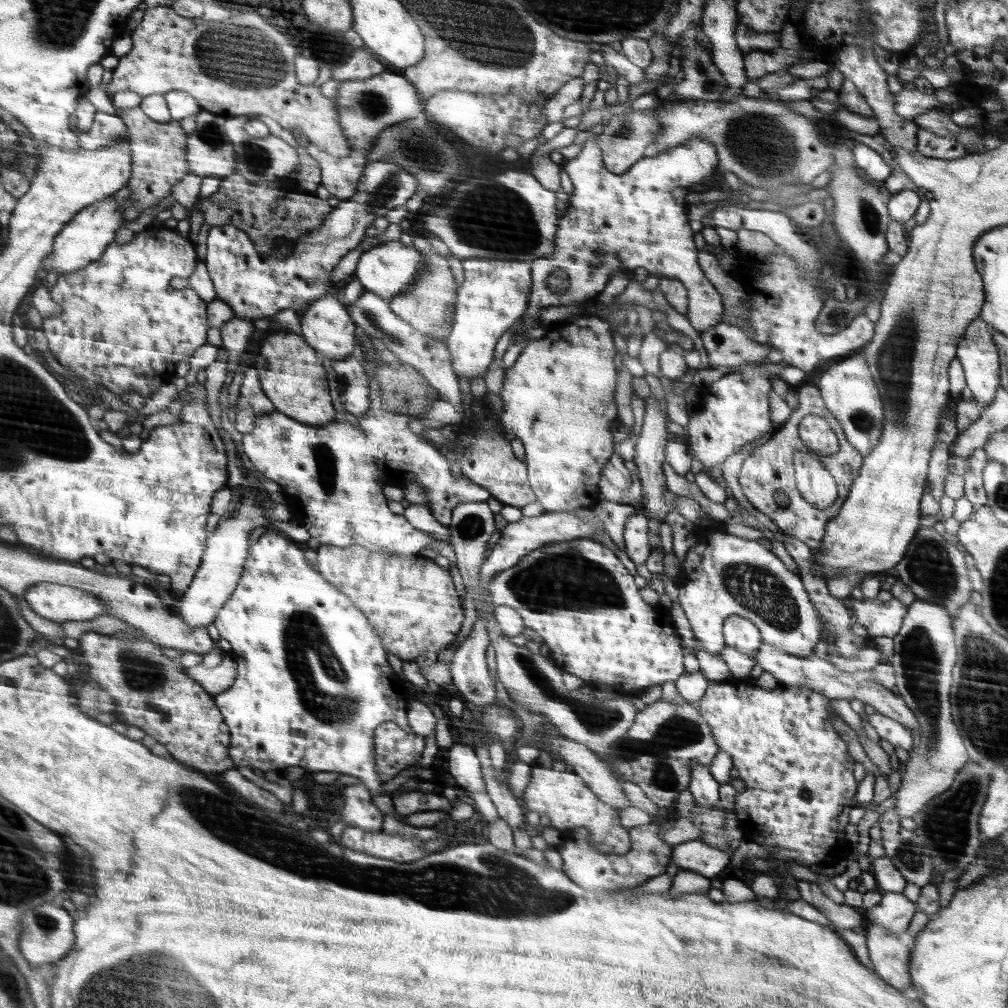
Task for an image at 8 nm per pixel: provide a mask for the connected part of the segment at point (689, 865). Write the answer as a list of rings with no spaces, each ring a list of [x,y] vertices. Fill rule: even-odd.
[[[698,839],[677,844],[673,848],[672,862],[679,870],[694,871],[712,879],[728,872],[730,854],[712,848]]]

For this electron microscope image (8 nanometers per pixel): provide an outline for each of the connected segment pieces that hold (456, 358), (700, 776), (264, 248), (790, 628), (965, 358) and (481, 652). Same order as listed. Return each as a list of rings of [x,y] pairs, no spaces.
[[[464,260],[463,271],[464,282],[456,292],[454,322],[445,343],[450,349],[456,376],[464,376],[471,382],[475,376],[484,378],[498,339],[526,314],[534,279],[531,261]]]
[[[696,763],[691,772],[691,787],[688,788],[693,800],[701,808],[713,808],[719,804],[718,788],[720,783],[712,776],[709,767]]]
[[[240,173],[223,177],[221,190],[214,196],[199,199],[195,203],[196,210],[204,212],[205,221],[211,229],[216,225],[235,224],[250,233],[261,253],[271,254],[276,237],[296,240],[306,231],[320,227],[329,216],[328,212],[334,210],[326,200],[314,198],[314,194],[306,196],[290,192],[280,196],[278,184],[278,181],[251,182]]]
[[[731,533],[726,534],[724,540],[720,540],[720,536],[718,540],[708,540],[708,550],[701,555],[695,554],[695,547],[692,547],[686,554],[681,577],[677,581],[682,610],[695,639],[700,640],[709,654],[716,656],[724,650],[723,623],[732,615],[738,615],[747,617],[759,627],[764,643],[801,658],[814,655],[814,647],[820,640],[820,630],[824,625],[819,612],[802,586],[803,580],[798,578],[798,574],[786,570],[782,560],[776,558],[765,541],[743,539]]]
[[[978,318],[970,324],[959,342],[956,359],[960,360],[974,400],[986,408],[994,400],[996,390],[1001,387],[998,349],[987,322]]]
[[[480,616],[474,622],[472,630],[466,639],[454,647],[449,670],[453,685],[458,689],[458,694],[462,698],[464,705],[487,706],[497,700],[496,687],[494,687],[494,682],[490,677],[486,660],[486,648],[490,643],[491,633],[484,626],[484,618]]]

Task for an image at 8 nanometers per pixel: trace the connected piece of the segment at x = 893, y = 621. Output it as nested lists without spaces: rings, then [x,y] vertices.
[[[898,598],[888,602],[875,599],[863,601],[847,599],[855,622],[866,628],[868,635],[893,637],[899,634],[902,618],[906,618],[908,605],[903,604]]]

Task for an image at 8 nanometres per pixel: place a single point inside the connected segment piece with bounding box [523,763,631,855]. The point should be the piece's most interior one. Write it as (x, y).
(564, 797)

